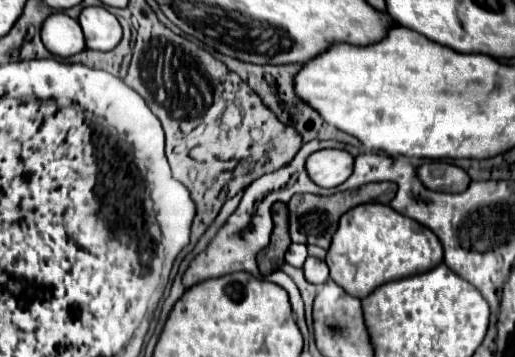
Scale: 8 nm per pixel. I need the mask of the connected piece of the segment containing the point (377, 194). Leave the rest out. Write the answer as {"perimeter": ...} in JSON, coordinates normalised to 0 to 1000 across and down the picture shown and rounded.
{"perimeter":[[[728,510],[728,515],[709,515],[693,532],[674,532],[674,538],[654,538],[647,549],[612,549],[612,543],[577,543],[561,560],[561,633],[565,633],[565,672],[581,683],[612,683],[623,695],[639,695],[643,667],[654,644],[654,605],[670,599],[674,588],[709,571],[709,566],[744,566],[755,571],[763,549],[771,543],[771,515],[767,510]]]}

